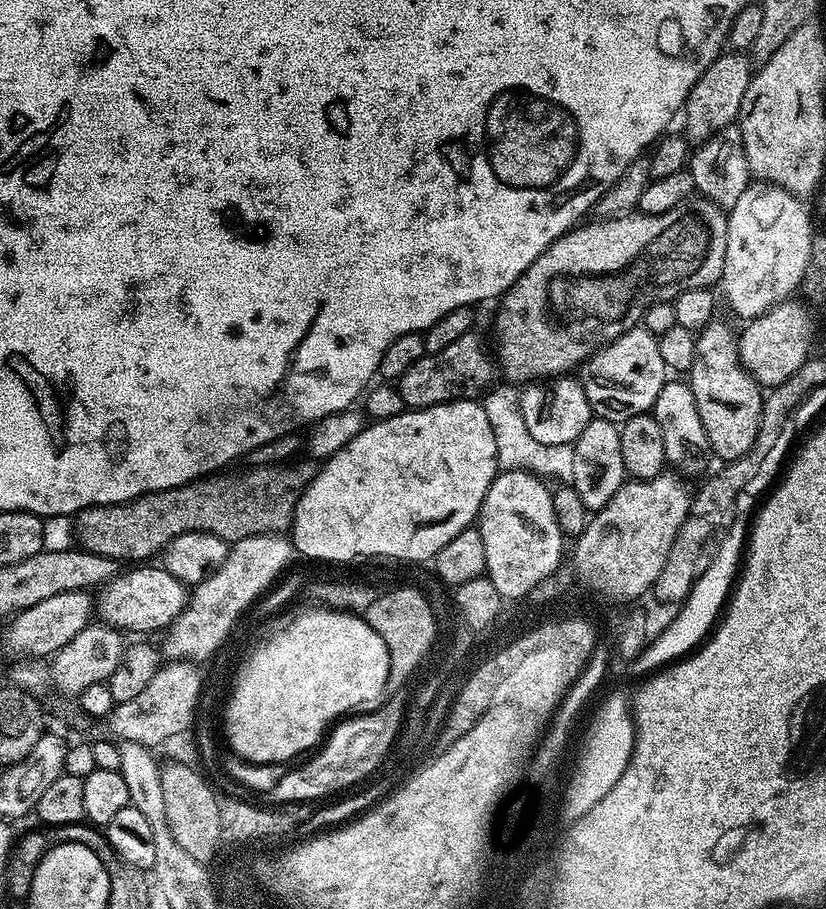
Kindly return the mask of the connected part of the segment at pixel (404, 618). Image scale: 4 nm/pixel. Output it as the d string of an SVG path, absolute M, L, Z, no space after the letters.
M420 588L414 592L388 590L380 598L375 599L369 616L364 619L374 630L374 634L378 634L382 642L386 642L386 654L390 654L390 674L386 678L385 693L399 693L400 687L415 677L413 668L417 660L424 656L428 641L438 634L432 604L424 596L425 593Z

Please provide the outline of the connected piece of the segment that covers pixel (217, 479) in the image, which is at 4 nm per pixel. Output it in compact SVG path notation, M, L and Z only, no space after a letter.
M297 459L293 464L244 466L241 472L221 470L211 476L201 476L199 480L191 480L182 486L174 486L161 492L143 492L136 499L121 504L99 504L93 508L84 508L81 512L75 513L74 534L83 551L102 554L106 558L114 558L121 562L151 561L148 559L151 556L159 557L166 545L174 542L174 538L191 532L214 534L229 542L245 540L251 536L284 534L291 529L298 502L318 471L315 459L304 459Z

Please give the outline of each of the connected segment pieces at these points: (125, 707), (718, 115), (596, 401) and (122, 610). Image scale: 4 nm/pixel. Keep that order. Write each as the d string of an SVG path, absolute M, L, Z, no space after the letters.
M181 658L165 663L154 678L150 678L146 690L142 690L138 698L130 698L130 702L122 702L113 708L106 720L111 735L120 740L155 746L182 735L187 728L189 731L197 717L197 704L202 693L200 672L196 668L199 667L195 663Z
M728 50L717 56L714 62L710 62L710 66L706 66L706 70L698 78L698 82L694 82L690 94L684 100L682 120L684 116L684 128L688 131L684 132L689 141L703 142L716 132L737 123L742 98L754 75L754 64L752 68L751 63L753 61L743 51Z
M643 326L623 332L616 340L603 344L592 355L585 357L578 369L578 379L592 407L593 417L623 422L634 415L647 413L658 398L658 390L662 390L666 382L666 369L656 336Z
M136 566L133 572L123 571L115 580L107 585L108 591L108 616L107 623L126 630L133 628L136 632L156 632L166 630L182 614L189 599L190 592L185 585L180 583L178 578L171 576L162 566Z

